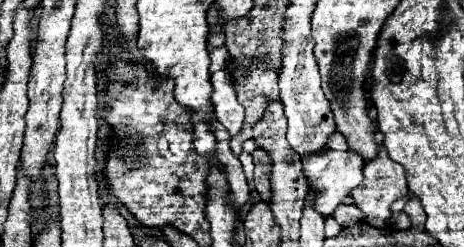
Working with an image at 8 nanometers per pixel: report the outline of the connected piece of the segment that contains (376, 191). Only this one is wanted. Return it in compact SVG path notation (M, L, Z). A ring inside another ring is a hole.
M380 147L380 153L374 161L366 163L364 181L356 189L352 189L352 193L350 193L350 197L354 199L354 205L364 213L366 223L370 223L372 227L378 227L378 229L386 229L390 225L390 215L392 215L390 205L404 195L408 195L406 171L404 171L404 167L400 167L396 161L392 161L388 157L384 147Z

